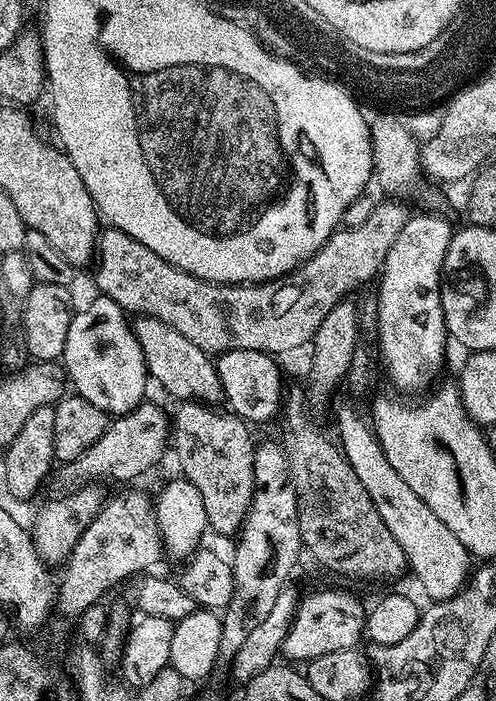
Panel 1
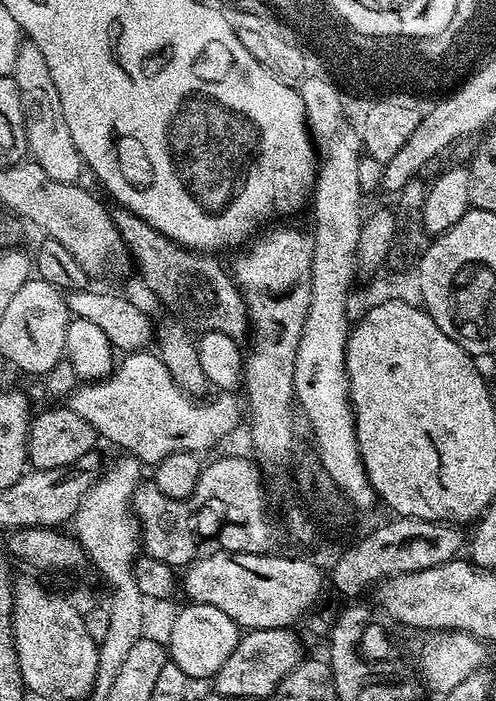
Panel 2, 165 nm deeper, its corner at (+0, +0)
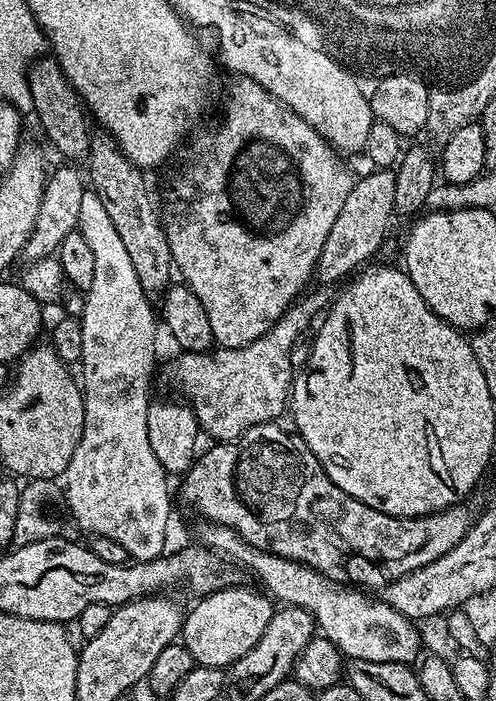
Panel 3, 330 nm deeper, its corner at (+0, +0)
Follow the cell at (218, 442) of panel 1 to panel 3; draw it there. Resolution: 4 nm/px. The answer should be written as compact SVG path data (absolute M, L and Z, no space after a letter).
M107 134L91 137L91 152L88 155L86 176L90 188L97 192L103 206L114 222L123 245L134 264L138 282L149 298L163 297L174 280L174 265L170 254L170 242L164 233L161 213L152 205L152 196L148 193L145 173L124 157L124 151Z

